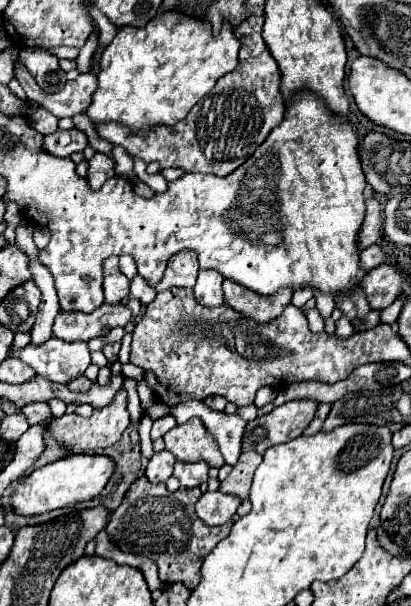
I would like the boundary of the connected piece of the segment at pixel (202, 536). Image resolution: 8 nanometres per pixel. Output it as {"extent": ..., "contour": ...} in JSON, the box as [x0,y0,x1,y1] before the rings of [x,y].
{"extent":[106,476,232,590],"contour":[[[142,476],[132,482],[130,490],[122,498],[122,504],[110,514],[106,532],[118,548],[154,558],[158,562],[162,582],[184,582],[186,588],[194,590],[200,582],[200,566],[204,558],[232,528],[232,522],[212,528],[206,526],[194,512],[194,504],[200,496],[200,488],[180,488],[170,494],[164,484],[150,486],[150,482]]]}

